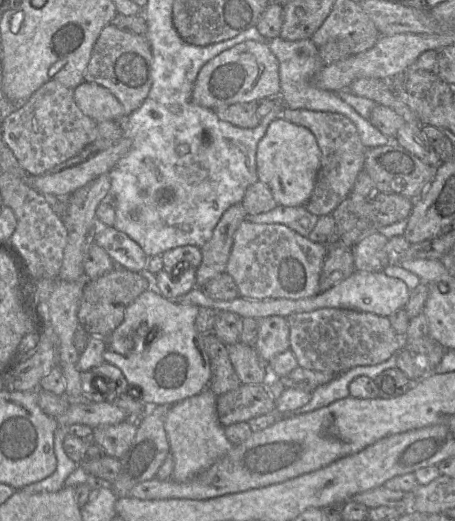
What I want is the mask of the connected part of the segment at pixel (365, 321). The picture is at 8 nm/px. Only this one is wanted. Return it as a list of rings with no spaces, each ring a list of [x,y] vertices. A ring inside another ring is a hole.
[[[321,308],[289,315],[290,349],[298,366],[304,369],[333,373],[357,366],[377,365],[403,349],[403,338],[393,329],[388,317],[370,312],[341,308]]]

